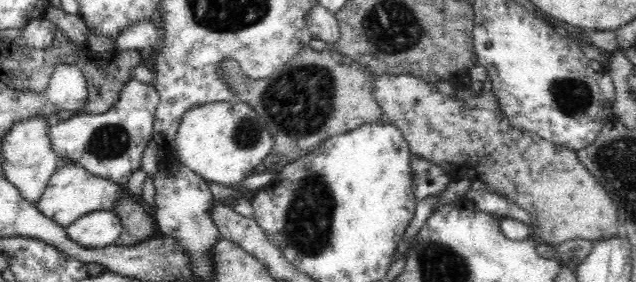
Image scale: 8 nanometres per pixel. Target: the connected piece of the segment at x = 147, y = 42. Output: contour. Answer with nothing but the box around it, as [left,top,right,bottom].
[114,20,162,51]

